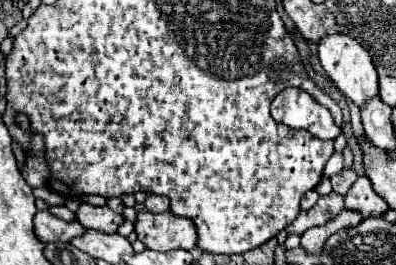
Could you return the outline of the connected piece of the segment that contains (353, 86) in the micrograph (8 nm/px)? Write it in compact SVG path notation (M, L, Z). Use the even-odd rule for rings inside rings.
M325 35L319 41L319 63L325 69L325 73L331 77L331 81L337 85L337 89L351 99L359 109L373 97L379 97L379 79L377 79L377 71L375 65L369 57L369 53L357 43L353 41L353 37L349 35Z

